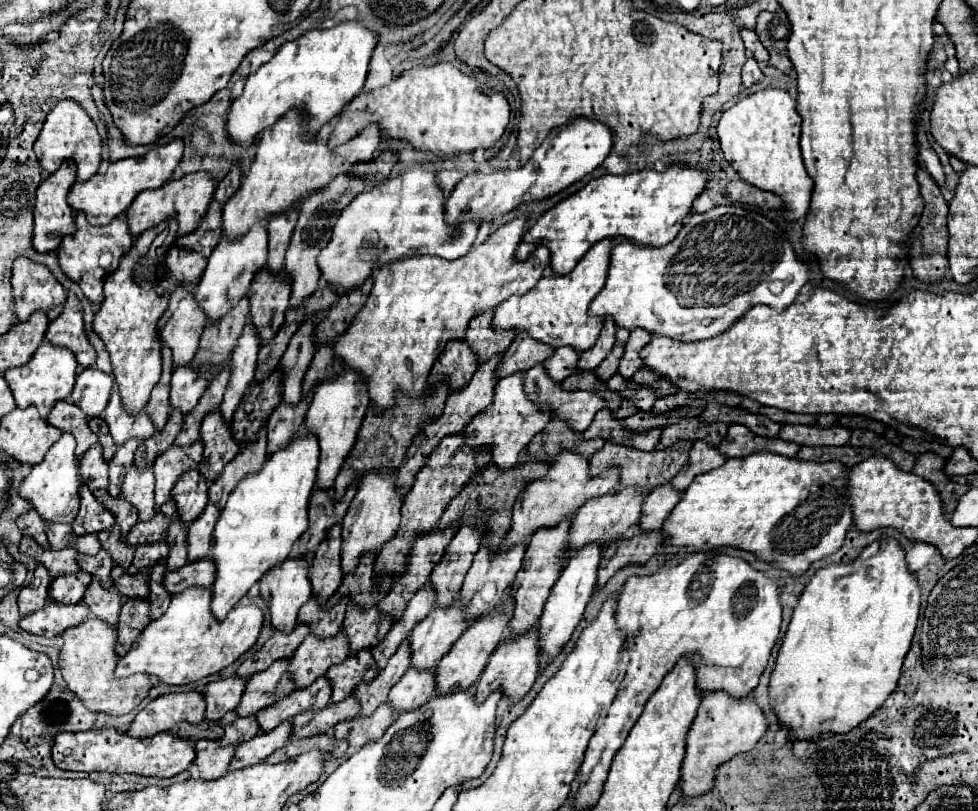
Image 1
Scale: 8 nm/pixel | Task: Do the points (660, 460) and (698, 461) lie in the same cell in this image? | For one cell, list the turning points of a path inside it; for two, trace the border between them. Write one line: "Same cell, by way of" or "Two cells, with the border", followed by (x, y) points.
Two cells, with the border (670, 484), (673, 477), (676, 477), (677, 473), (680, 473), (681, 469), (685, 468), (686, 462), (689, 461), (689, 451), (693, 446), (693, 442)

